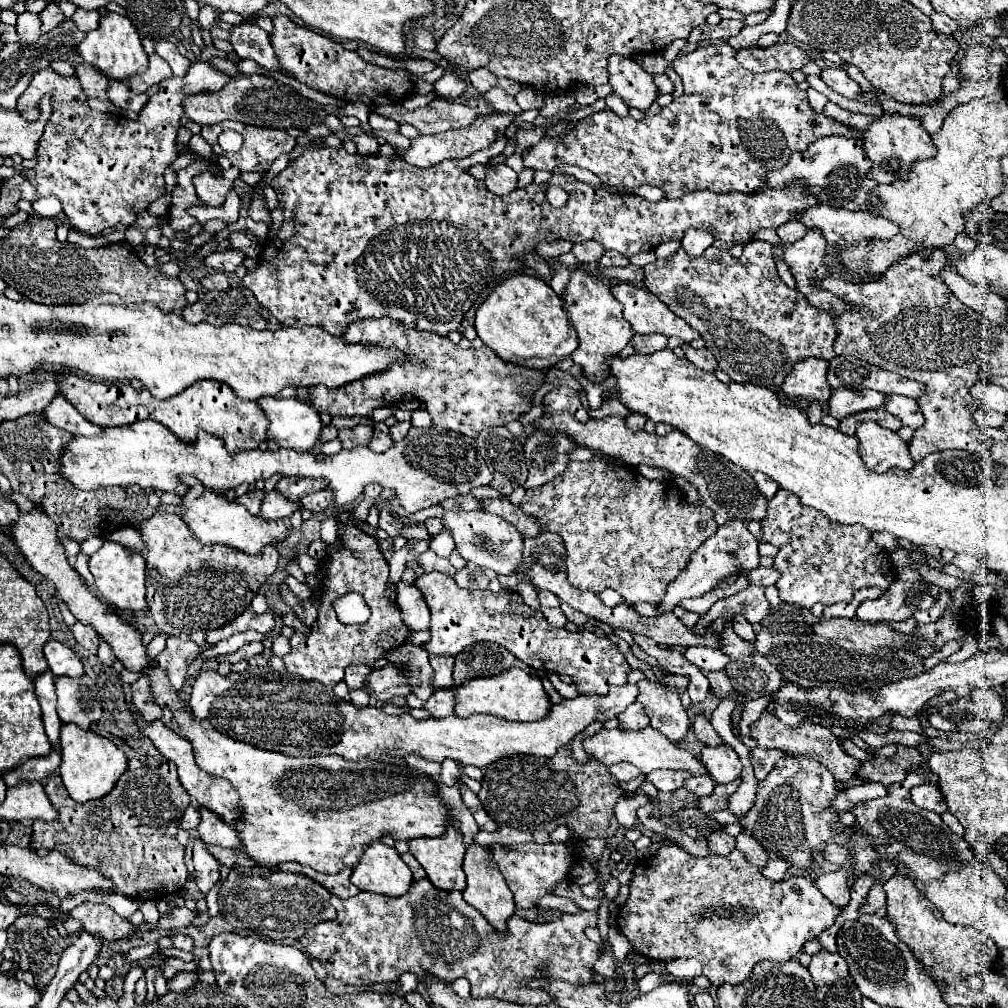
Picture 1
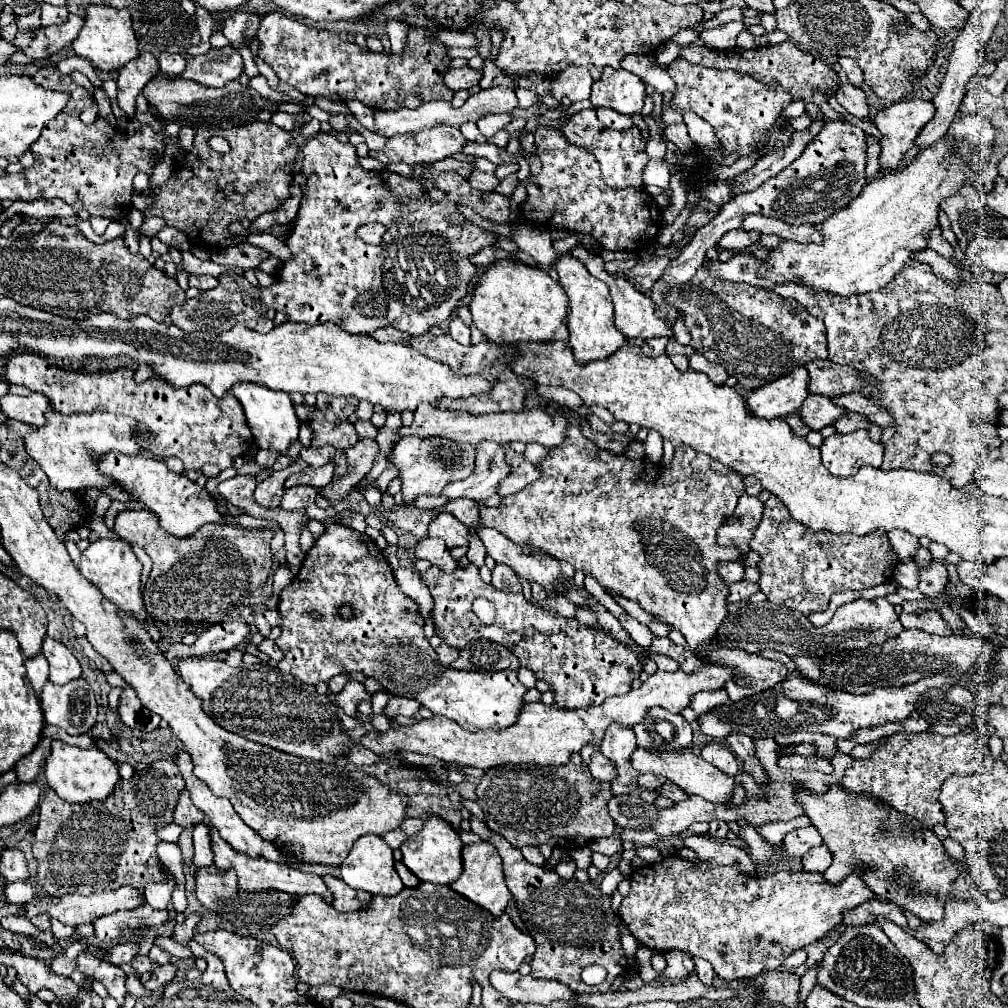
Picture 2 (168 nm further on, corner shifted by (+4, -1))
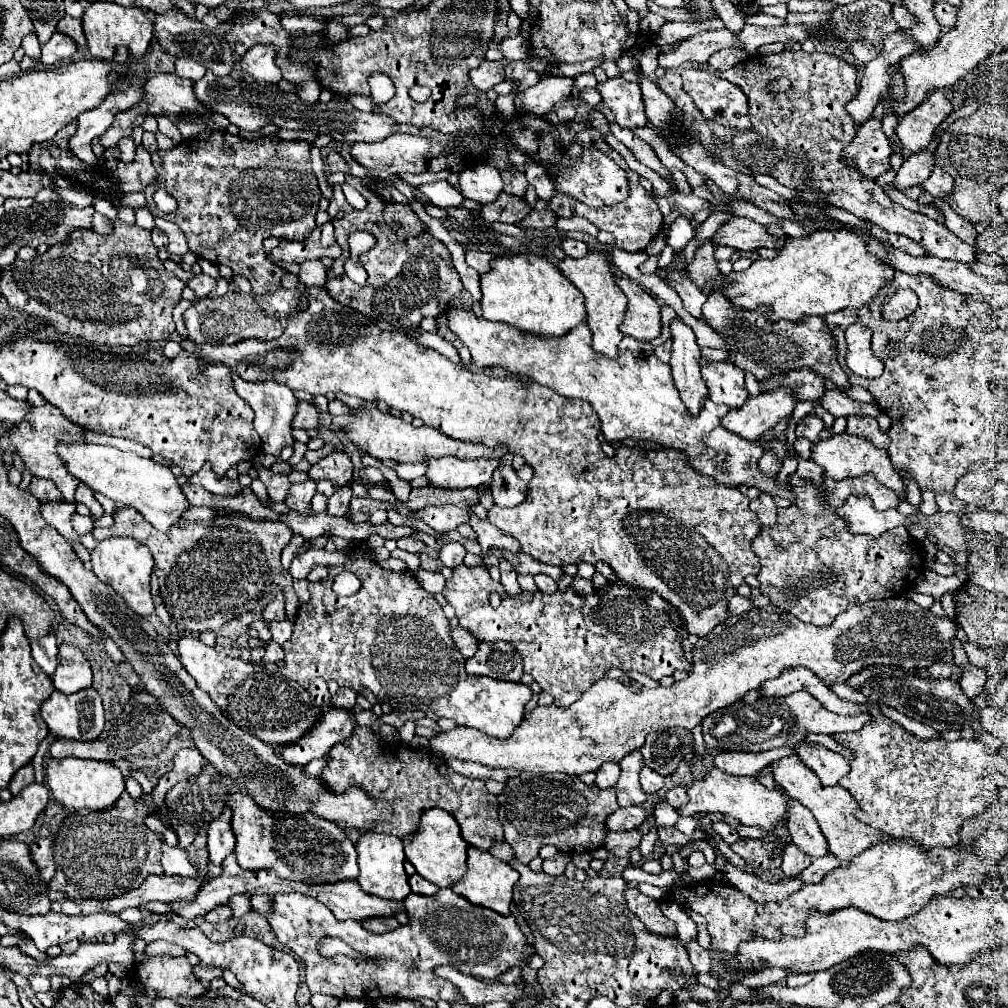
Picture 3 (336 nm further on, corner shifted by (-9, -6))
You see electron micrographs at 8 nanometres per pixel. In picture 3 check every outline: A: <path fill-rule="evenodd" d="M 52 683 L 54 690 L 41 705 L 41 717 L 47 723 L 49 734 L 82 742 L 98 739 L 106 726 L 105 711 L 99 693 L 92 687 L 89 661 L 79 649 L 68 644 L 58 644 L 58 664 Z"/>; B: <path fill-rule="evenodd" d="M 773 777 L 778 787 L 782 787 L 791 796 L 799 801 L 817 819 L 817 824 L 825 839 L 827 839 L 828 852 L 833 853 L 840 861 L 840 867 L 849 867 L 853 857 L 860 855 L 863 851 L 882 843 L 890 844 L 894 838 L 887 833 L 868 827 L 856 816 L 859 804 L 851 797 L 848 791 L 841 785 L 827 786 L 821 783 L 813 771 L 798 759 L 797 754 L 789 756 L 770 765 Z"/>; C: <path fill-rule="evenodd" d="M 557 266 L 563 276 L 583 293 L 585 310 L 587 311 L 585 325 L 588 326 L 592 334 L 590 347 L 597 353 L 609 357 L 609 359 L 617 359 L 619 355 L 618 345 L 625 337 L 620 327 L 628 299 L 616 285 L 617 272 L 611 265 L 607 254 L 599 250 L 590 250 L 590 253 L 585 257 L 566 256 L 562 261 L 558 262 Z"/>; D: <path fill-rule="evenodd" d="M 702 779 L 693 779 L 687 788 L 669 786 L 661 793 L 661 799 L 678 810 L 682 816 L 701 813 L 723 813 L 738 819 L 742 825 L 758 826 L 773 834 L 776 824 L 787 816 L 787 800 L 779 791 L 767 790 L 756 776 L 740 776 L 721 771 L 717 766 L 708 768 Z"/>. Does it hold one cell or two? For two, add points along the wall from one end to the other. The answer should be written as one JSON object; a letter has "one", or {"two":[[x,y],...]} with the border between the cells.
{"A":{"two":[[91,686],[69,693],[62,692],[57,688],[54,689]]},"B":"one","C":"one","D":{"two":[[686,788],[687,801],[677,809]]}}

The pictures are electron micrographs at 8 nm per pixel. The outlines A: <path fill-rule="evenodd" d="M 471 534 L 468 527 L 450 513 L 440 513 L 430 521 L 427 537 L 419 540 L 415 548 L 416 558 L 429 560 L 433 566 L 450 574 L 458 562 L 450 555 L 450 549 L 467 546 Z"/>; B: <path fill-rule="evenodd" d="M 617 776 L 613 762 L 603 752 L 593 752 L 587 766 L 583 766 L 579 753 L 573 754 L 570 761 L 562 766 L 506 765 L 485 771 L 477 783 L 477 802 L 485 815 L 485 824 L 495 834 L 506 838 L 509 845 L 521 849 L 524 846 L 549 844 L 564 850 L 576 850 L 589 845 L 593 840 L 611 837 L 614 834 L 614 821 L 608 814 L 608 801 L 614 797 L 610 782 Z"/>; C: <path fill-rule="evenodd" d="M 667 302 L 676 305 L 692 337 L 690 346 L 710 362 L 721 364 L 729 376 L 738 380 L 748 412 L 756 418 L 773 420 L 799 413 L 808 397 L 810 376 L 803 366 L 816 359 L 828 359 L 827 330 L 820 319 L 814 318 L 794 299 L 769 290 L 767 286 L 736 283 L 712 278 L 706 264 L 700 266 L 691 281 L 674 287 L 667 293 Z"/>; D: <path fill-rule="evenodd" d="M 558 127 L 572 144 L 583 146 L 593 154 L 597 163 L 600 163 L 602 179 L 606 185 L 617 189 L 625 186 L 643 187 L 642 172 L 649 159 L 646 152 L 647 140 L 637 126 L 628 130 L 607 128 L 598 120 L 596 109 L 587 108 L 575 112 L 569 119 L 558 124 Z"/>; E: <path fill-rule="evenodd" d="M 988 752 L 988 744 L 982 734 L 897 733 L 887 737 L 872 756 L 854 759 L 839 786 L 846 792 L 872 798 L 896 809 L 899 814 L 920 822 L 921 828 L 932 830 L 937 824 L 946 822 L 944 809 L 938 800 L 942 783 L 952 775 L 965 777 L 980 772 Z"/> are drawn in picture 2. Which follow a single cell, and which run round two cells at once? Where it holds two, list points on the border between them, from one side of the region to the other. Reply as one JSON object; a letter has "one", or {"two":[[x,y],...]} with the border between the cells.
{"A":{"two":[[427,537],[438,537],[449,549]]},"B":{"two":[[587,766],[589,772],[598,780],[609,782]]},"C":{"two":[[802,367],[798,366],[758,388],[743,392]]},"D":"one","E":"one"}

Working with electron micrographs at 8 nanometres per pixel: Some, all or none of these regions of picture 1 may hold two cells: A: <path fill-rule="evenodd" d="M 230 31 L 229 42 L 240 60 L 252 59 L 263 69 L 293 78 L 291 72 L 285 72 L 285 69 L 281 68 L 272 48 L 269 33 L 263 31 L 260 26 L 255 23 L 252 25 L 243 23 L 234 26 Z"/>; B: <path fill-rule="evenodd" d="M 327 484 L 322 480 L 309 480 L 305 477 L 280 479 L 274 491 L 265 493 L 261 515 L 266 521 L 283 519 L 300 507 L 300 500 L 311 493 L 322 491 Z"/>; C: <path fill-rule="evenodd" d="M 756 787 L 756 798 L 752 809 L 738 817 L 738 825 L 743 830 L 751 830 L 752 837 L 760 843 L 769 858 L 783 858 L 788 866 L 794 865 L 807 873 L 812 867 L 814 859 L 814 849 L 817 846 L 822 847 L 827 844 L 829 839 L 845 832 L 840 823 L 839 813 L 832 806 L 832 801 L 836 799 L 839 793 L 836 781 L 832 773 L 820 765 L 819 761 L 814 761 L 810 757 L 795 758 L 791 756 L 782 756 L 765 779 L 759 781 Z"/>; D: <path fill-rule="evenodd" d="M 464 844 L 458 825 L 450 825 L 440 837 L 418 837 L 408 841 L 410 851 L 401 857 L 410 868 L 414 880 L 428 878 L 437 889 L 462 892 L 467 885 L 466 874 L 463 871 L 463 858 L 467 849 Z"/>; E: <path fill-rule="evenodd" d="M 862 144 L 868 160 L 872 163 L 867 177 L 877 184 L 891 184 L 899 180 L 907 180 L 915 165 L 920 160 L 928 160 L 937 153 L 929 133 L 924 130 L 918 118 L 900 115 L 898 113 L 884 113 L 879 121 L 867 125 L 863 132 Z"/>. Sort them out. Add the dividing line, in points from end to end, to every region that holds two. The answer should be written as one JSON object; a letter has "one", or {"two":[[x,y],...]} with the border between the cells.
{"A":"one","B":{"two":[[274,490],[286,496],[298,502]]},"C":"one","D":{"two":[[410,851],[419,864],[427,877]]},"E":"one"}

